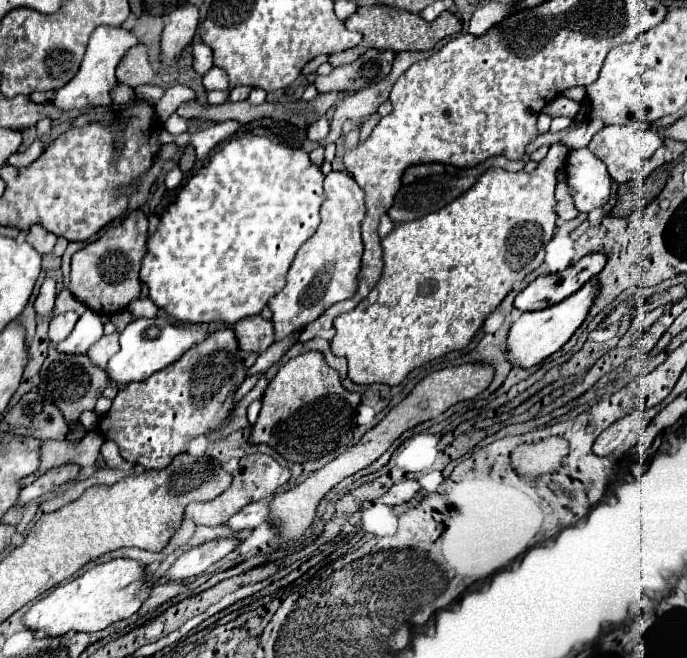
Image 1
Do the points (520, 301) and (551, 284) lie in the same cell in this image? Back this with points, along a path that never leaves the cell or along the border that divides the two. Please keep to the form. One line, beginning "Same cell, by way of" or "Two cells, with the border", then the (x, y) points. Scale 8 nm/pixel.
Same cell, by way of (534, 288)

